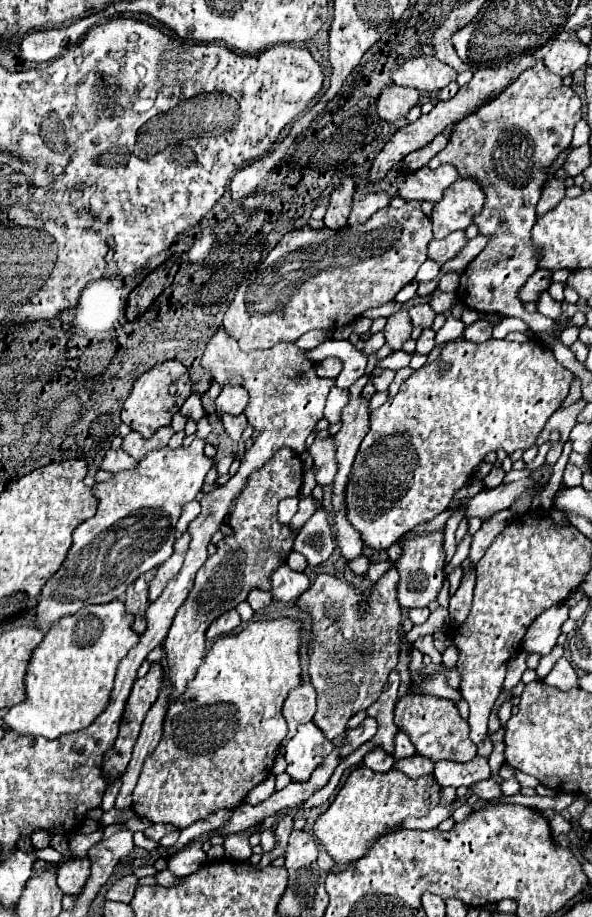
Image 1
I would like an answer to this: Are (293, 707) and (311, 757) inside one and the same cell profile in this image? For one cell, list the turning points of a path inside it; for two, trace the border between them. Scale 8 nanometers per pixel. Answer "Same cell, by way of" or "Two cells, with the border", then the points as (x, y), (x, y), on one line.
Two cells, with the border (285, 745), (287, 744), (287, 741), (291, 740), (292, 736), (295, 736), (295, 733), (297, 733), (299, 725), (305, 724), (306, 722), (313, 720)

